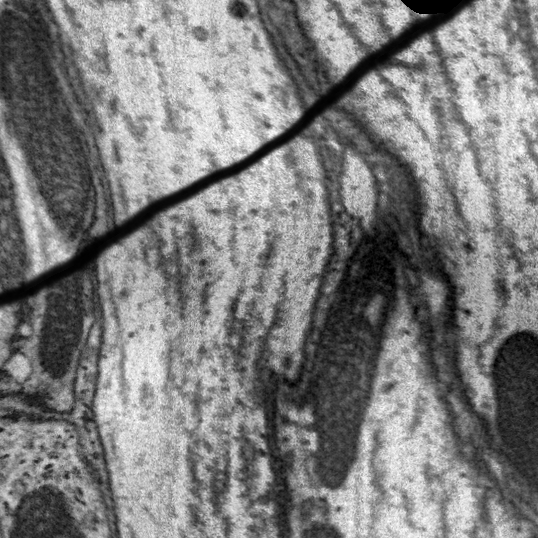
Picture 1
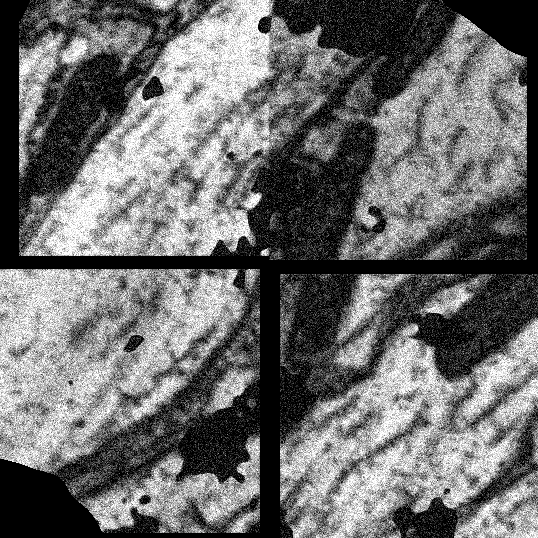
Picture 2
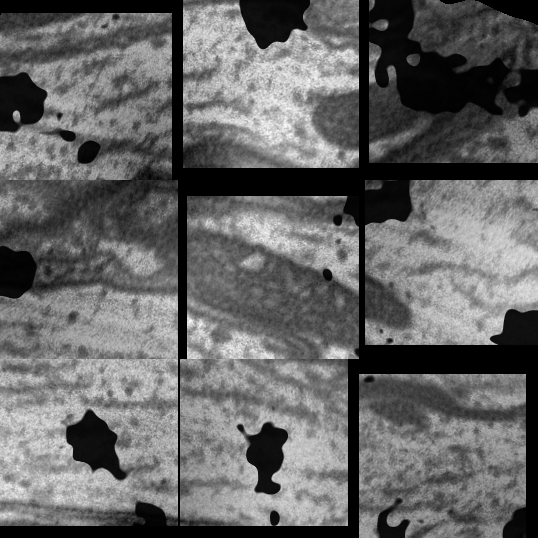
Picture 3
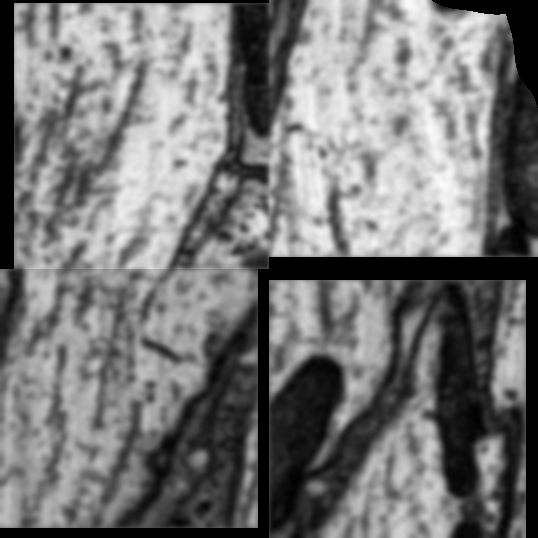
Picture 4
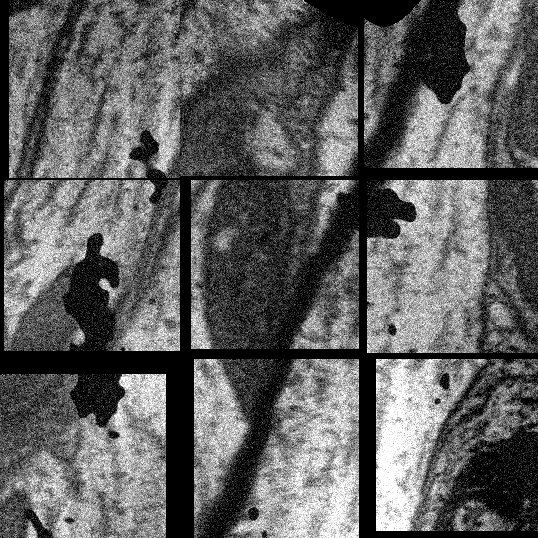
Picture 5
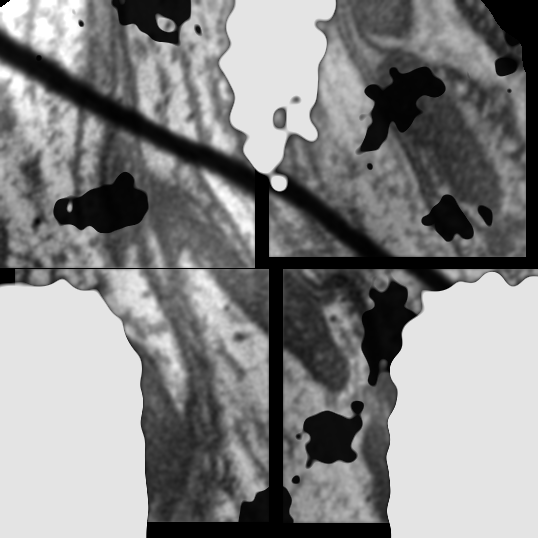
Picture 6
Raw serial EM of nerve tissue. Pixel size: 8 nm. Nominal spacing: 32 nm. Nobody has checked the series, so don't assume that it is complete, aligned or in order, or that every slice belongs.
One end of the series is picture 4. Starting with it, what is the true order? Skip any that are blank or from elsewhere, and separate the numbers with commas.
4, 2, 1, 6, 5, 3

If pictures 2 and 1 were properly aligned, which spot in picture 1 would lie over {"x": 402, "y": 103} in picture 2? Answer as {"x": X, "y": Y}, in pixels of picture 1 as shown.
{"x": 348, "y": 525}

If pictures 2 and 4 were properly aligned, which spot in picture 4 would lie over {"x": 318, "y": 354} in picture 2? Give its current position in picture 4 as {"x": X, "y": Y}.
{"x": 441, "y": 296}

